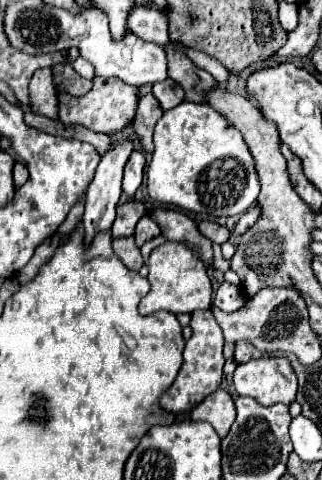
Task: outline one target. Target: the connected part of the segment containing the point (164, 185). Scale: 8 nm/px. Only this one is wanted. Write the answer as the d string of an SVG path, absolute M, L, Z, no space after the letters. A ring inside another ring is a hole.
M183 101L155 125L155 151L147 169L151 199L193 213L229 217L245 213L259 195L259 179L247 143L235 127L207 103Z

